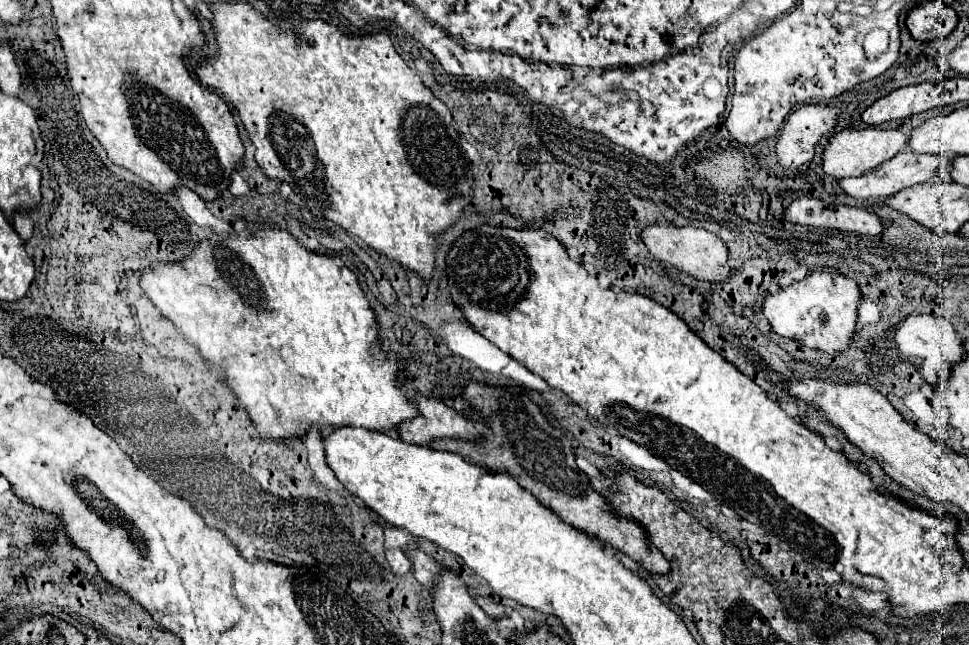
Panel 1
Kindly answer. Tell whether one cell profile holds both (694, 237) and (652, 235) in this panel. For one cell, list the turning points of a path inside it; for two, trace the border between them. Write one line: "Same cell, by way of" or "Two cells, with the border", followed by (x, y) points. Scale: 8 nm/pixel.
Same cell, by way of (673, 235)

